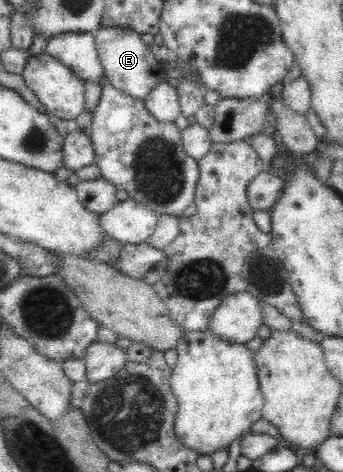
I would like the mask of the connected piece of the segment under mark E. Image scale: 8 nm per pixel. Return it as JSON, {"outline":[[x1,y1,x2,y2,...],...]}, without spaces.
{"outline":[[101,26,95,31,95,42,105,77,116,90,125,95,144,101,165,80,163,63,152,54,150,47,142,42,140,34,132,28]]}

